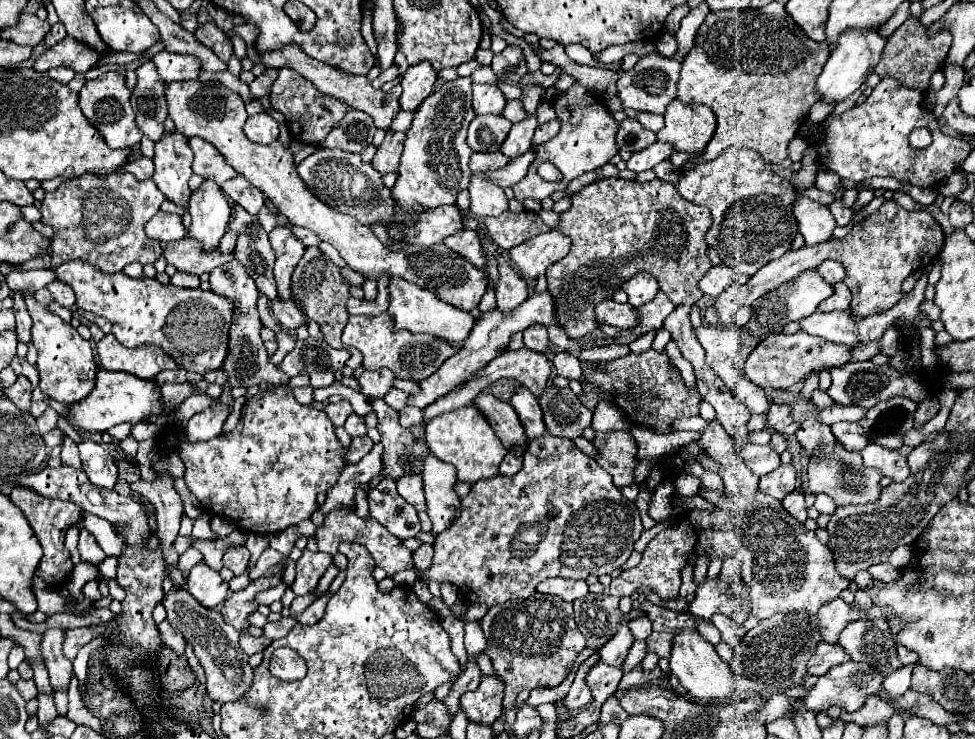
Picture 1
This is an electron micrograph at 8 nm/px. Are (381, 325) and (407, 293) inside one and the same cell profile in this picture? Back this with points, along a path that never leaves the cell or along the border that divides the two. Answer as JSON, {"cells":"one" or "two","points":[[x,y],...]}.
{"cells":"two","points":[[387,312],[392,316],[392,319],[395,319],[394,325],[396,329],[408,330],[414,333],[427,333],[428,335],[439,337],[440,340]]}

